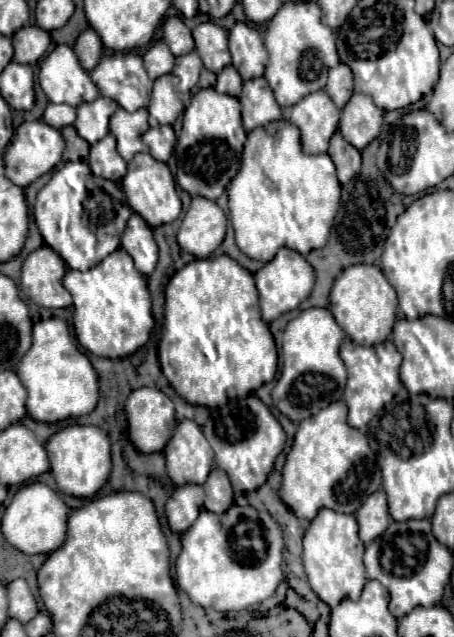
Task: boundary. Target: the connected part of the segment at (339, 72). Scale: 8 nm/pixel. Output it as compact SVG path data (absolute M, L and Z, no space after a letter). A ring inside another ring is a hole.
M338 64L336 68L330 68L328 84L324 90L338 108L344 108L344 104L352 96L352 70L346 64Z

